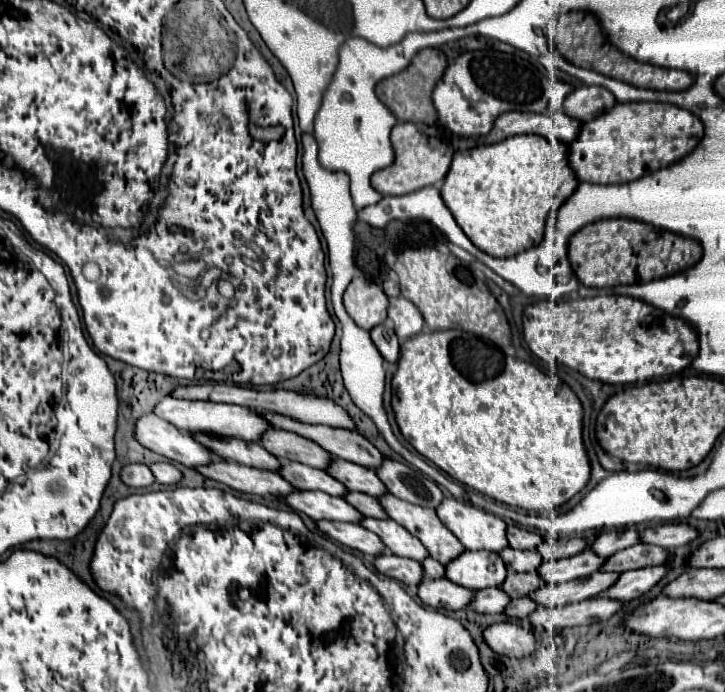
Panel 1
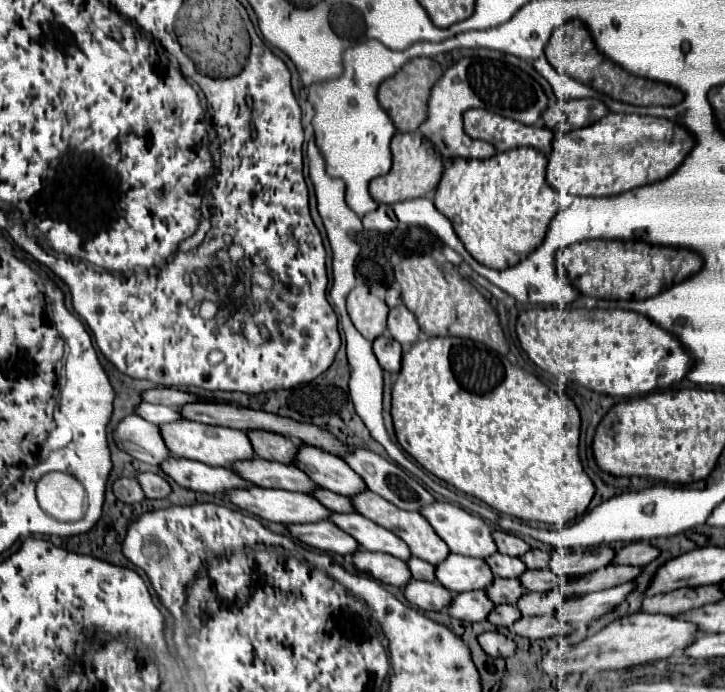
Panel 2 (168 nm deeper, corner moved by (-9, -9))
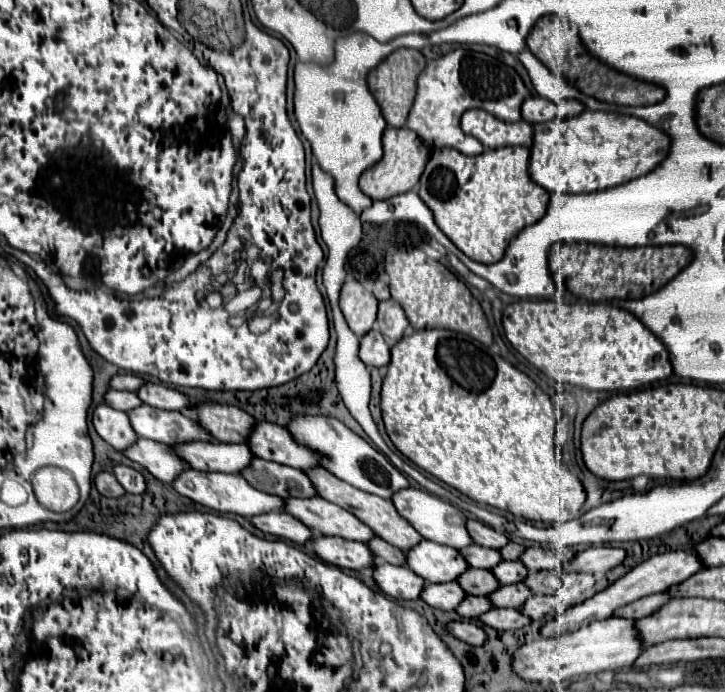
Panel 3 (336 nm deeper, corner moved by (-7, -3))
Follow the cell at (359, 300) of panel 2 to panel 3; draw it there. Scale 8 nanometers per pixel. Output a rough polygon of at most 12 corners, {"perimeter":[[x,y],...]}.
{"perimeter":[[357,280],[341,290],[341,312],[363,338],[375,324],[377,298]]}

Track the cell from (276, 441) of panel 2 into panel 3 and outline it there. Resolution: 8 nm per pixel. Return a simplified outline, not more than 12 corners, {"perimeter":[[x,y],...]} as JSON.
{"perimeter":[[197,404],[217,442],[247,442],[257,420],[237,406]]}

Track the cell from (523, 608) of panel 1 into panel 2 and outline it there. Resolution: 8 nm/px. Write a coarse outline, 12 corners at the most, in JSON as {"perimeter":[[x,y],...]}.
{"perimeter":[[495,606],[487,620],[505,626],[519,618],[515,606]]}

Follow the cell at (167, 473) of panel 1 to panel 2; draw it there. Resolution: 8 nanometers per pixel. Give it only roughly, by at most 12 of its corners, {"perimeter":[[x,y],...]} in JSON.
{"perimeter":[[139,474],[145,498],[165,498],[171,486],[159,474]]}

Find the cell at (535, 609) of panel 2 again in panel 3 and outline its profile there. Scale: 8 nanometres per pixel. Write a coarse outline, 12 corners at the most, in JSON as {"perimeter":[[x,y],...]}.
{"perimeter":[[523,582],[489,596],[497,608],[519,608],[531,596]]}

